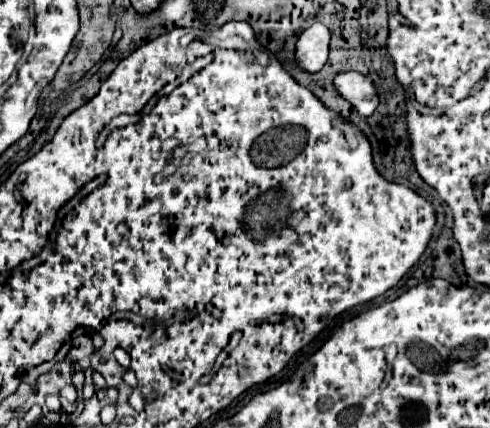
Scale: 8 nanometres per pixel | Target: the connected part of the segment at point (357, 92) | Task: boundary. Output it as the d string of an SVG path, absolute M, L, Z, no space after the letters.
M348 71L348 73L338 73L334 77L334 89L344 97L362 117L370 117L374 109L378 107L378 95L368 77L364 77L358 71Z

